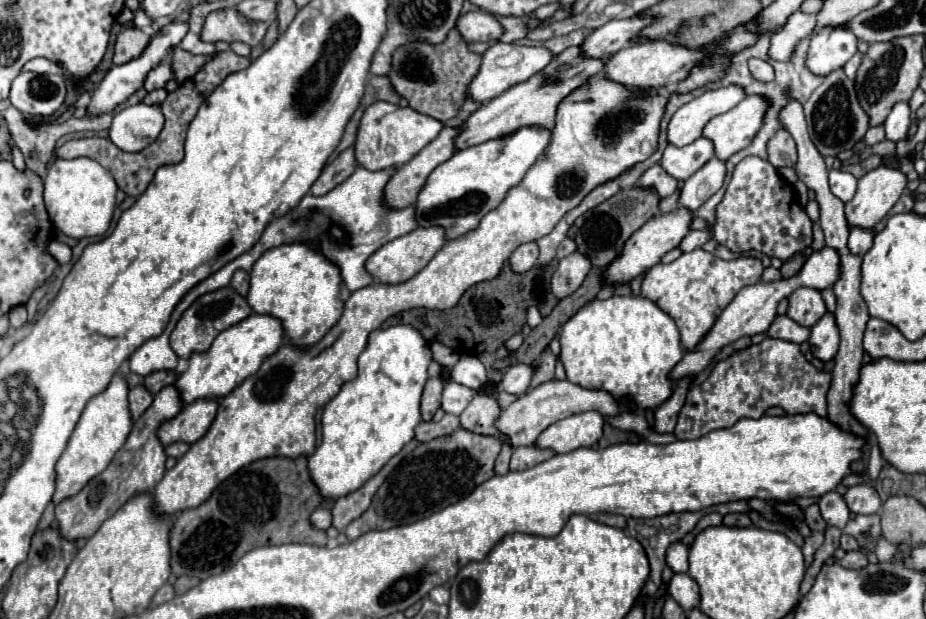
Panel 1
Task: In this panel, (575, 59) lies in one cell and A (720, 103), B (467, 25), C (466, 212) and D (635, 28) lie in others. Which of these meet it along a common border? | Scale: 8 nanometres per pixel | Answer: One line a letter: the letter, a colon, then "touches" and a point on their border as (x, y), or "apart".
A: apart
B: apart
C: touches (505, 135)
D: touches (589, 56)

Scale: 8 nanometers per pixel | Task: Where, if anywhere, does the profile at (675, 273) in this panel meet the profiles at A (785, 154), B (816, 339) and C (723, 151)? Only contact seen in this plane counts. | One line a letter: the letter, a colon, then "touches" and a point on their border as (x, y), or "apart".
A: apart
B: apart
C: apart

